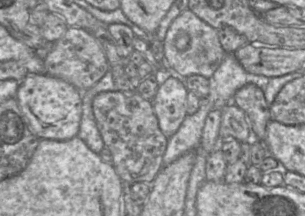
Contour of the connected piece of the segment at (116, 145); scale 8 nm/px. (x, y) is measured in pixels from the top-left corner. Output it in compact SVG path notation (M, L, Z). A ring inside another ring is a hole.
M107 91L97 94L92 103L93 112L98 129L113 157L113 167L123 182L130 185L136 182L151 183L164 167L163 157L166 151L168 138L159 127L152 101L144 99L139 93Z

